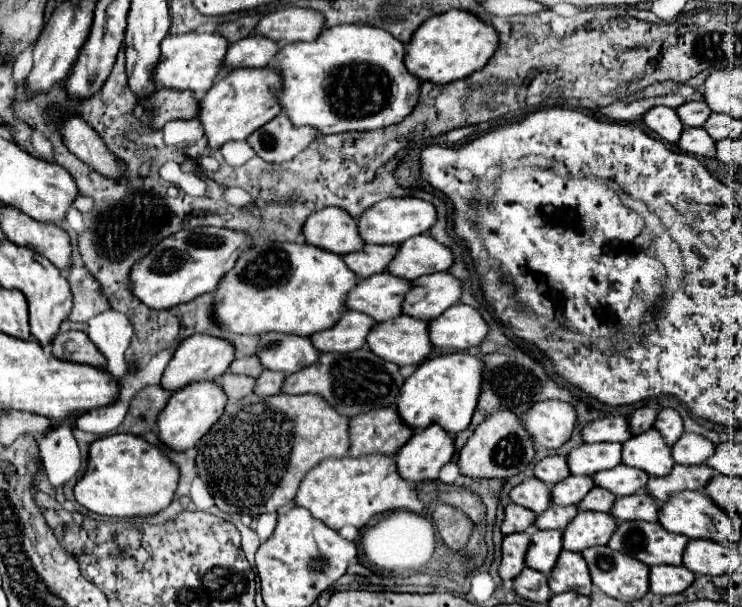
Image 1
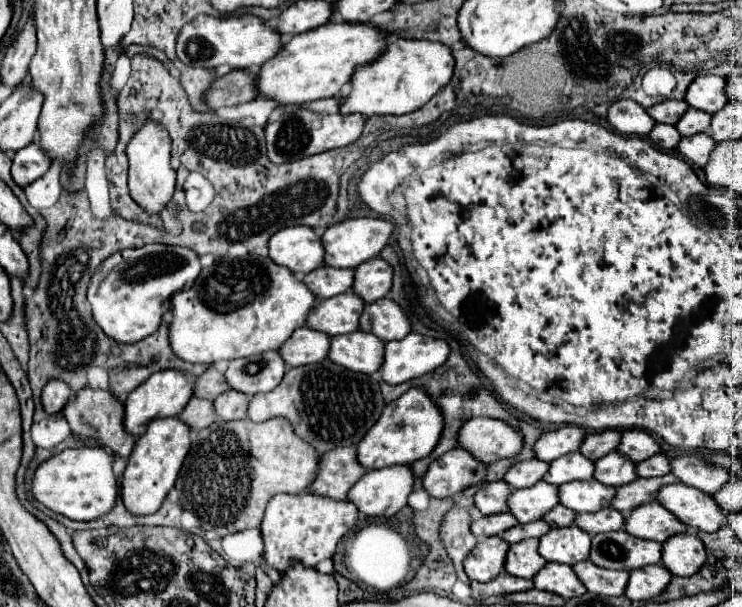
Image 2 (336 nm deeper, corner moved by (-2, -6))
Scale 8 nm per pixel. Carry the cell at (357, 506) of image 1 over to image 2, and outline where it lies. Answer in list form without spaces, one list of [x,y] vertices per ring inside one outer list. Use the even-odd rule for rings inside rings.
[[[278,494],[270,498],[260,532],[264,542],[264,562],[278,572],[286,572],[294,562],[302,562],[306,568],[314,568],[320,560],[332,558],[338,542],[354,528],[358,522],[358,510],[348,500],[336,502],[330,498],[304,494]]]

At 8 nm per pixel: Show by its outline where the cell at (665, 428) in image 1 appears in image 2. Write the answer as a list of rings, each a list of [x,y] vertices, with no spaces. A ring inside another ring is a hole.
[[[622,430],[622,438],[620,438],[616,452],[622,454],[624,458],[628,458],[630,462],[638,464],[638,462],[658,454],[660,446],[644,430]]]

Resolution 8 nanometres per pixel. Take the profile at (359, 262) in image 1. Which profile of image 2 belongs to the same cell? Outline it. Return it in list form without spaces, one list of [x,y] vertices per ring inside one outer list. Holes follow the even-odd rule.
[[[320,266],[314,272],[306,274],[302,282],[316,298],[332,298],[350,290],[354,282],[354,270],[334,270],[330,266]]]

